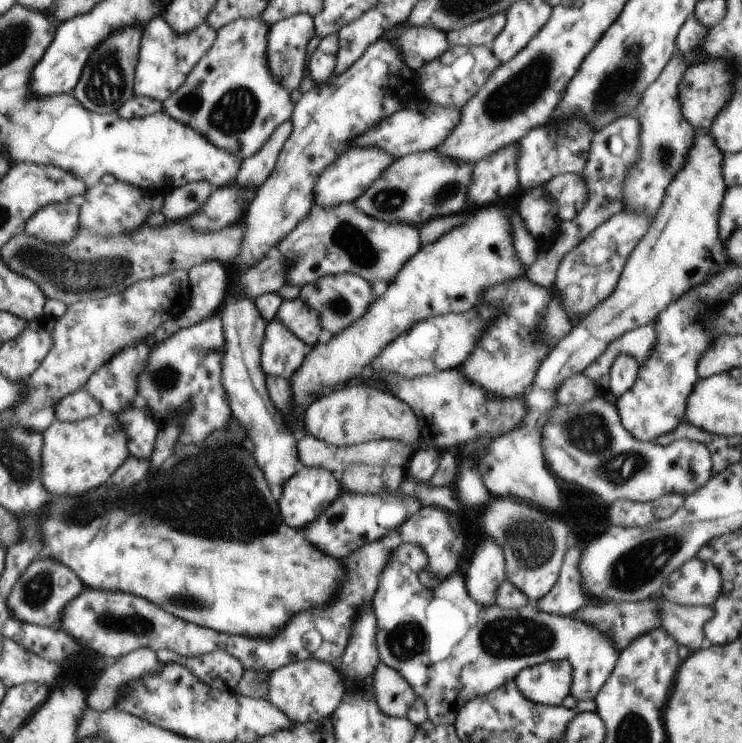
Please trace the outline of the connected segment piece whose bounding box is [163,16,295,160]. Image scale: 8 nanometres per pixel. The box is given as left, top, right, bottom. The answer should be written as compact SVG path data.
M261 16L250 20L240 18L220 28L210 50L192 68L186 84L163 104L165 111L174 114L176 120L180 120L196 132L201 132L206 140L218 145L218 148L234 152L240 160L252 158L254 152L261 151L264 142L270 140L268 136L274 132L274 128L292 116L295 106L290 97L291 92L282 84L278 84L270 72L268 34L269 26L266 26Z

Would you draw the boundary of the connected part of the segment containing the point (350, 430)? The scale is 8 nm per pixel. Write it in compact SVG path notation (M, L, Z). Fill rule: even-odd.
M361 381L326 393L310 404L304 412L304 425L304 430L330 446L354 446L384 439L417 446L421 438L420 418L406 401Z

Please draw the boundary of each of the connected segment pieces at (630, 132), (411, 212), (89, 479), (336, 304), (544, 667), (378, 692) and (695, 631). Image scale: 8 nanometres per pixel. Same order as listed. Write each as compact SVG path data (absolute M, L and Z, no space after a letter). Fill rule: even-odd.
M624 116L624 118L616 118L612 124L608 124L606 128L593 132L592 146L590 147L588 162L586 168L581 172L586 180L588 190L588 206L584 206L574 218L558 222L556 228L558 232L555 240L549 249L540 249L537 253L534 264L527 267L527 277L544 288L553 288L557 279L558 266L562 264L562 258L572 252L574 248L578 248L578 244L582 244L582 240L586 240L596 228L608 222L610 218L624 211L624 198L622 198L622 182L626 172L636 164L636 160L640 158L640 144L642 124L635 116Z
M437 149L406 155L394 160L394 164L386 168L386 174L376 180L369 190L354 202L354 206L382 222L424 224L432 218L456 214L466 208L472 170L472 164L460 164Z
M102 414L80 422L56 422L46 430L44 484L54 496L82 496L108 484L130 460L130 436L119 415Z
M352 273L323 276L316 283L303 286L298 296L298 299L302 300L308 308L314 308L318 312L318 318L322 320L320 342L328 342L334 334L342 332L356 320L362 319L369 310L370 304L378 298L369 281Z
M557 660L526 667L515 679L518 690L528 700L559 707L570 695L573 665Z
M378 663L374 670L372 691L377 700L378 708L390 718L406 718L410 706L417 699L412 685L394 668Z
M668 599L662 600L658 604L658 616L660 616L660 622L662 627L666 629L670 636L674 637L674 640L678 641L678 644L686 646L688 650L698 650L702 648L702 642L704 642L705 636L705 624L709 623L714 618L715 608L714 607L703 607L703 606L684 606L674 604Z

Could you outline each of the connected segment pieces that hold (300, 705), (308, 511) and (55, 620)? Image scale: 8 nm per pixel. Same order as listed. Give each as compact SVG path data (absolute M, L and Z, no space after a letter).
M320 660L296 661L269 672L270 686L266 700L281 709L291 721L322 722L330 718L345 695L344 678L337 665Z
M303 466L283 485L282 494L277 501L280 505L282 520L290 525L290 528L302 530L312 524L339 497L341 492L341 482L333 472L323 468Z
M44 555L38 558L16 584L12 596L8 598L10 610L15 612L20 622L28 622L46 628L58 629L62 626L62 618L66 608L86 590L82 578L66 563L54 556Z

